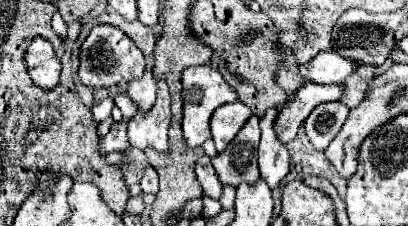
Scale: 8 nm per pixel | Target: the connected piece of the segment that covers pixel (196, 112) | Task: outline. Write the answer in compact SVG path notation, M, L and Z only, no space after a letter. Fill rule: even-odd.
M190 66L182 74L182 102L184 102L184 118L182 118L182 130L184 130L184 140L188 148L198 148L210 138L210 116L212 112L226 104L234 102L238 96L236 92L224 82L222 74L214 70L212 66Z

